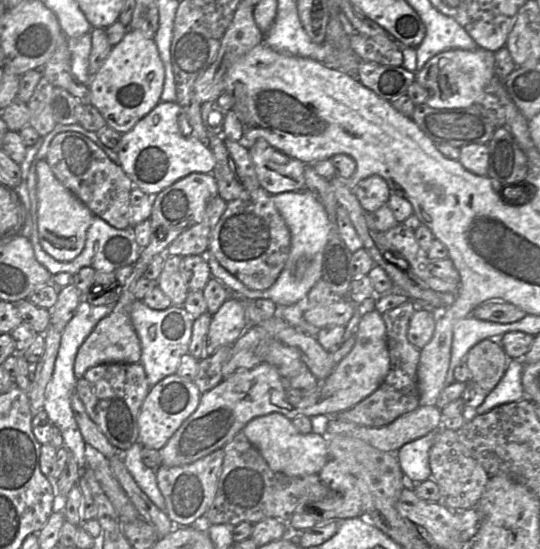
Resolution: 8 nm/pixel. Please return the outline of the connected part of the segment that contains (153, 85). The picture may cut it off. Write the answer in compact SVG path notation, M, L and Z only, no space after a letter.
M129 29L88 83L90 103L101 113L107 126L124 134L160 102L164 79L165 69L154 39Z

